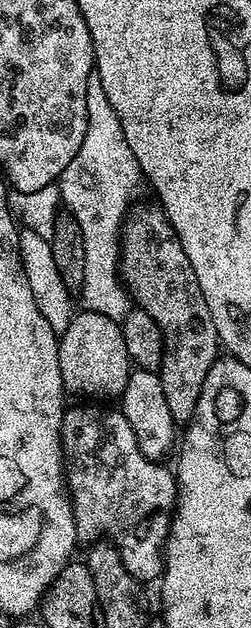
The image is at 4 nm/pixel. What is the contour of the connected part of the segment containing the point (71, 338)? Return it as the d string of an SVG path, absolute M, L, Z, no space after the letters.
M81 310L77 312L72 321L67 325L67 329L64 333L59 336L59 370L62 371L62 377L64 381L64 386L69 392L76 392L76 393L86 393L88 395L92 395L94 399L100 399L96 397L116 397L119 398L123 396L125 391L126 383L129 382L129 375L132 370L131 359L129 355L129 349L127 348L127 343L125 343L124 337L124 330L121 327L121 324L115 319L110 316L101 315L98 312L90 312L88 310Z

